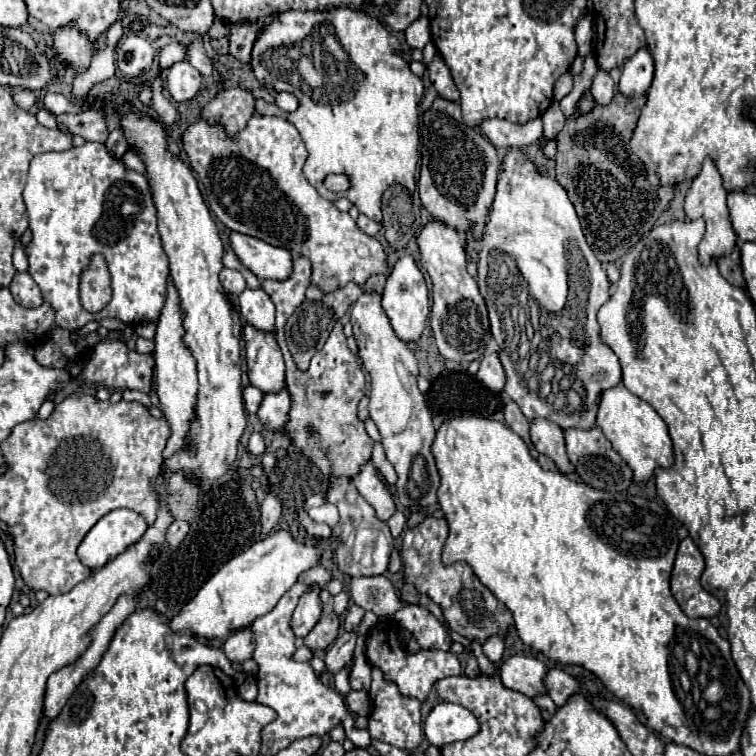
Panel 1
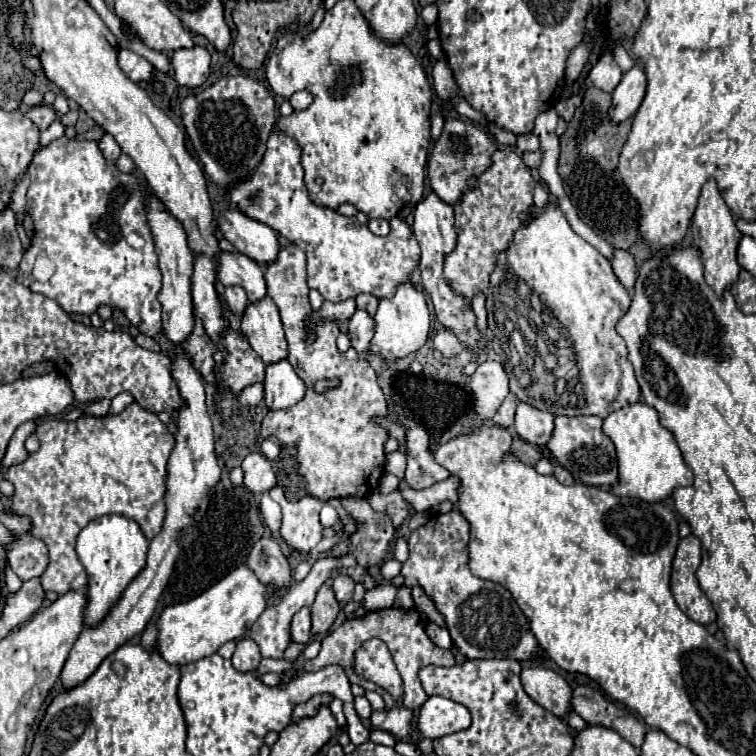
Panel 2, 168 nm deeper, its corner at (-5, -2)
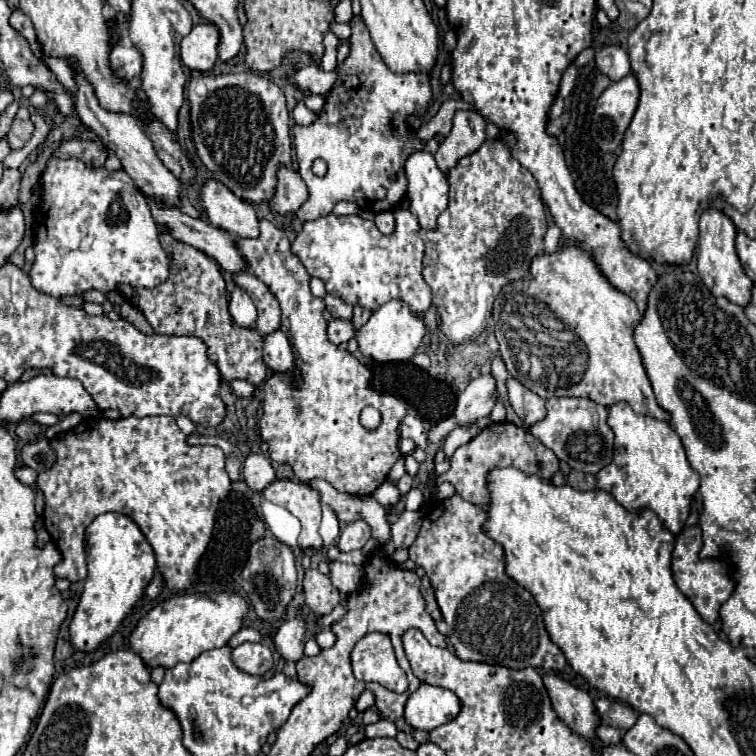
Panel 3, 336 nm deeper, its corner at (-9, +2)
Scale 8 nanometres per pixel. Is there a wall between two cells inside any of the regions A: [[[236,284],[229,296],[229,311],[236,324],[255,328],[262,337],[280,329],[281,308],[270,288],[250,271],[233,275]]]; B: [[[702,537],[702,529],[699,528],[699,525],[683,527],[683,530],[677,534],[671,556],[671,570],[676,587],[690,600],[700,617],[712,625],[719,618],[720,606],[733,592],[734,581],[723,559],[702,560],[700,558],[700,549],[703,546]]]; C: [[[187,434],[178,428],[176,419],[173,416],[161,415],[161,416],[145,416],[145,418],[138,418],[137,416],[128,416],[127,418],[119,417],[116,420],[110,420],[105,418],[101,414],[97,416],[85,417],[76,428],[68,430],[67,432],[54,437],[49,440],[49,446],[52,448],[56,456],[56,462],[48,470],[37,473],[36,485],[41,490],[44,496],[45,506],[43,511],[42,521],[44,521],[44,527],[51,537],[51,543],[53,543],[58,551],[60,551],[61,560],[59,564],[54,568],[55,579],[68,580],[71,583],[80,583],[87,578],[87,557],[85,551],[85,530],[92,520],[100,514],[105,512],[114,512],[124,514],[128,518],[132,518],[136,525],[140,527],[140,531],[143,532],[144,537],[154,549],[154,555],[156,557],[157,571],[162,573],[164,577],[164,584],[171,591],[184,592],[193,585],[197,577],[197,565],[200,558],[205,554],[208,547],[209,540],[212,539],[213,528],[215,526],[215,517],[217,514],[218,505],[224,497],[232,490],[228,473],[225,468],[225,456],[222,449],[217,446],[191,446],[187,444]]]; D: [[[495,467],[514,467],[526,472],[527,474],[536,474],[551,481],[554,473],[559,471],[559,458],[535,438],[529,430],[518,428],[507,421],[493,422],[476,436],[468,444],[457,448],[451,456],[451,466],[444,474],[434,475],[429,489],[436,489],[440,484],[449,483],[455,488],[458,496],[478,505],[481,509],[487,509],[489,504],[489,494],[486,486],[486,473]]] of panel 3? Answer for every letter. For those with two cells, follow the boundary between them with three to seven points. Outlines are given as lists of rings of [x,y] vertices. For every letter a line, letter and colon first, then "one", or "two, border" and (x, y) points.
A: two, border (236, 285), (239, 285), (248, 294), (256, 308), (255, 327)
B: one
C: one
D: one

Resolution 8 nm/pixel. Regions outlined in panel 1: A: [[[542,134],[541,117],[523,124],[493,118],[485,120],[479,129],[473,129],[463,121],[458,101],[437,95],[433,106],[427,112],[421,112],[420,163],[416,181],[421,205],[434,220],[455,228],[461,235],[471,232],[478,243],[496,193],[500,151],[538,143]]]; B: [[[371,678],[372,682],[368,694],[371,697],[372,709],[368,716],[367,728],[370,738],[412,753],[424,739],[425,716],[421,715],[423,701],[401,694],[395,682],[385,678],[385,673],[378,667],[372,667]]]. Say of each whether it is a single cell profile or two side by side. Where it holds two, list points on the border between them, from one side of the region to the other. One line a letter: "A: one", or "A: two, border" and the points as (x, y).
A: two, border (478, 130), (489, 140), (500, 150)
B: one

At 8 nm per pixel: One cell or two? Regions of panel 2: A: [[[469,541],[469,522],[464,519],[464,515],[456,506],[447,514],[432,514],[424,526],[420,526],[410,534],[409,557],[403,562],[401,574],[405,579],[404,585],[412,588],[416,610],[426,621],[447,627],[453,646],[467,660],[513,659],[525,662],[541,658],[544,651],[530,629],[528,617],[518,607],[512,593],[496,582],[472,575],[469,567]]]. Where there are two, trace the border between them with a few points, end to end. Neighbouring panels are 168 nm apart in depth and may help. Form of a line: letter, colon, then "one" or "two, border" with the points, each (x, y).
A: two, border (411, 587), (419, 585), (422, 588), (443, 617), (445, 626)

